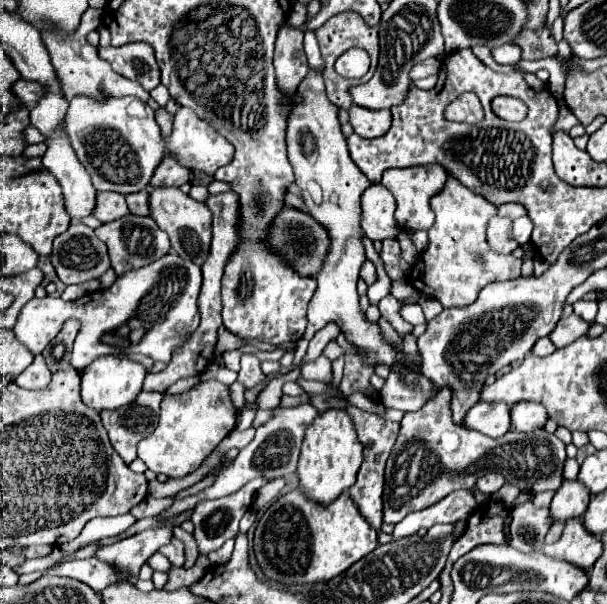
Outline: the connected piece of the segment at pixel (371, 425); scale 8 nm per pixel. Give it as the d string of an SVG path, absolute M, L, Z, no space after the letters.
M347 402L345 410L353 418L359 442L363 444L363 456L365 456L363 464L359 468L359 474L357 474L357 482L353 484L353 488L349 488L349 494L353 496L353 502L357 504L361 514L367 518L367 522L375 530L381 530L381 524L383 524L383 500L381 500L381 496L383 496L383 472L385 472L385 462L389 458L389 452L391 452L391 448L397 440L399 424L389 422L389 420L385 420L385 418L373 414L373 412L365 412L357 406L353 406L351 402Z

